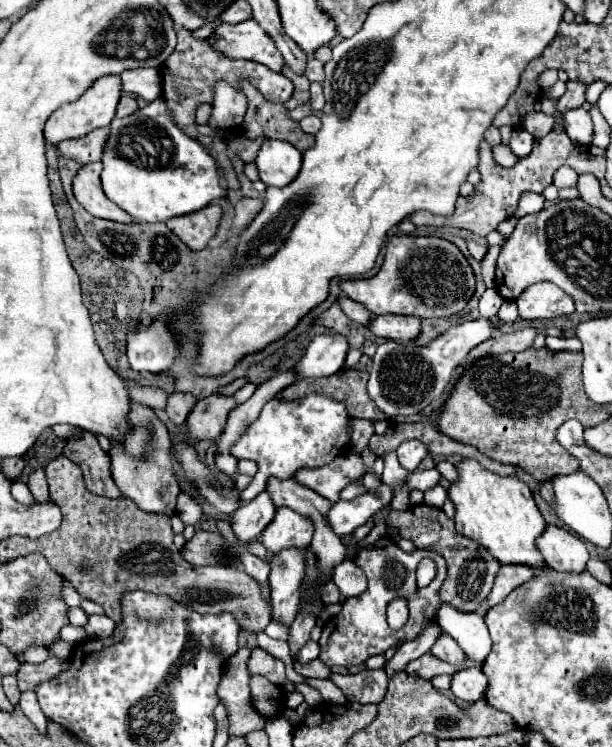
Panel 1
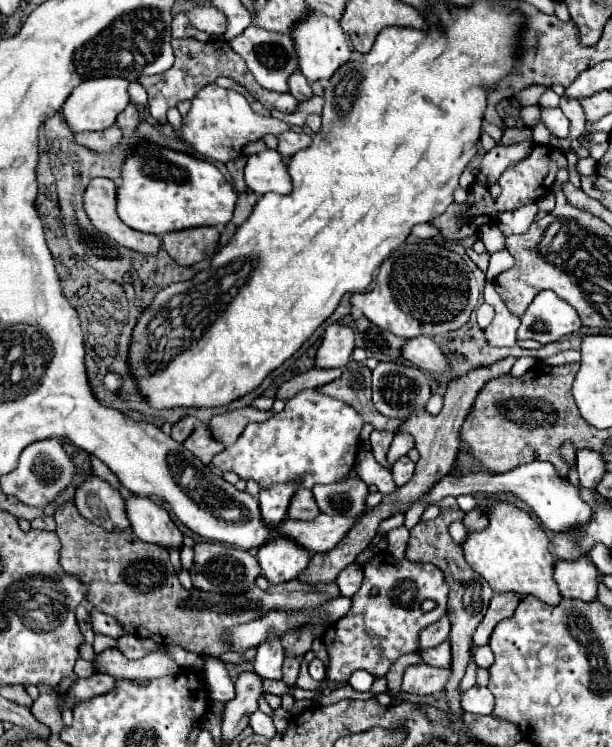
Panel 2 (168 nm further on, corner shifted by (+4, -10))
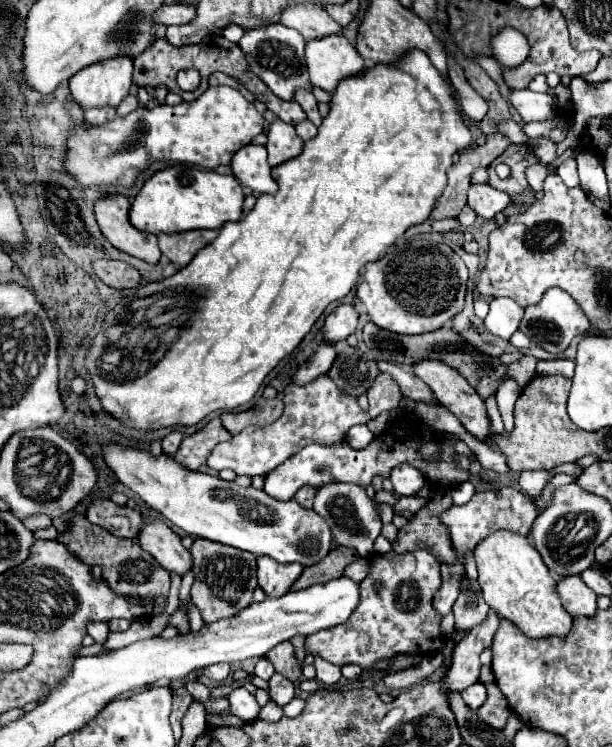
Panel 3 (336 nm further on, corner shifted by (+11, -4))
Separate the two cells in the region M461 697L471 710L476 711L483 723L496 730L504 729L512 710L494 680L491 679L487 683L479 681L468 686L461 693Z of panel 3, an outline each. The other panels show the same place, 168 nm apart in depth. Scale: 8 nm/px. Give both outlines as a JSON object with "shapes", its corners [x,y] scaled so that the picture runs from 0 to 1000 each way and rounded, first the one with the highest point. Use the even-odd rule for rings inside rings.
{"shapes":[[[[807,910],[791,914],[796,926],[796,938],[778,950],[779,959],[789,968],[820,977],[825,973],[833,953],[837,953],[832,941],[825,936],[825,930],[814,921]]],[[[788,912],[778,913],[765,918],[758,926],[753,928],[753,933],[760,938],[760,942],[770,948],[770,950],[778,952],[786,948],[789,942],[796,938],[796,926]]]]}

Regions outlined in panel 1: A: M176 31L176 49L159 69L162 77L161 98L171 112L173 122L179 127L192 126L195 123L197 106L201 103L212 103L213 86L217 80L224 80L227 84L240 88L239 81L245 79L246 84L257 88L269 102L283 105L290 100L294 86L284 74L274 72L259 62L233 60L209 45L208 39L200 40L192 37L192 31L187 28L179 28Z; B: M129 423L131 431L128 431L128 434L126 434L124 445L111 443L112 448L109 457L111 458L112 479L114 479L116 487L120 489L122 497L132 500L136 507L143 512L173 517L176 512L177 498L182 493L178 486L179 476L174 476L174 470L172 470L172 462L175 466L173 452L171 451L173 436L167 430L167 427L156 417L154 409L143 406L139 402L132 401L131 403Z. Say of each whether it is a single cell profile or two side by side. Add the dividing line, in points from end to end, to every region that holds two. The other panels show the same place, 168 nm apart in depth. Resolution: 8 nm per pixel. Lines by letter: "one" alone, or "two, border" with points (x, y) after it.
A: one
B: one

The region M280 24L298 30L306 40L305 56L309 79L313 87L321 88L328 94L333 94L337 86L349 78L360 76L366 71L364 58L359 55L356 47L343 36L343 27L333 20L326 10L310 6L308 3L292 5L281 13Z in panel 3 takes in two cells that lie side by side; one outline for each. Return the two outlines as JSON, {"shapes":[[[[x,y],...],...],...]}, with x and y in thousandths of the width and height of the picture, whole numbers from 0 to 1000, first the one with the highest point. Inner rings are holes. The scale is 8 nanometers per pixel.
{"shapes":[[[[503,4],[477,7],[459,17],[458,32],[487,40],[500,56],[560,47],[560,36],[533,13]]],[[[560,47],[500,56],[498,75],[508,112],[536,126],[564,104],[598,95],[595,78]]]]}

